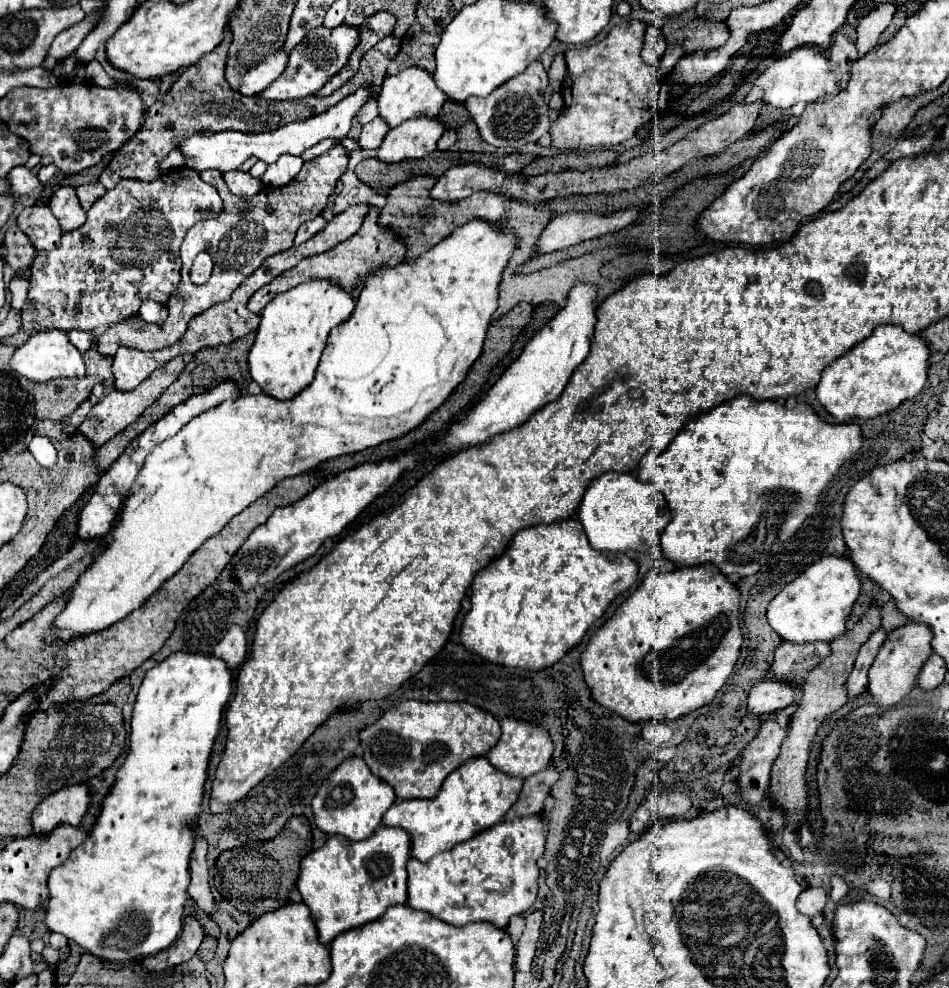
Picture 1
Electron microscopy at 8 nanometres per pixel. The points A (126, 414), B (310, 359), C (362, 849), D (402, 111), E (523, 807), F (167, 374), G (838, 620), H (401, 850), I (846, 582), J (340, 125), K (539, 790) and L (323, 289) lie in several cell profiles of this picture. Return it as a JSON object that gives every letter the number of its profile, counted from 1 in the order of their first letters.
{"A":1,"B":2,"C":3,"D":4,"E":5,"F":1,"G":6,"H":3,"I":6,"J":7,"K":5,"L":2}

